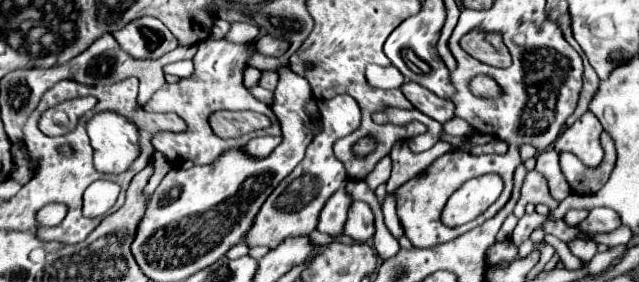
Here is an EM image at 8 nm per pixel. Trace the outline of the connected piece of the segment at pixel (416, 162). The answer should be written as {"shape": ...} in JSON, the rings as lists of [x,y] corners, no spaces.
{"shape":[[[406,140],[396,142],[388,154],[392,158],[392,174],[386,184],[388,192],[392,194],[396,188],[400,188],[404,182],[414,178],[418,172],[422,172],[426,166],[430,166],[436,158],[440,158],[446,152],[450,152],[450,144],[446,142],[436,142],[430,150],[422,154],[412,154]]]}

